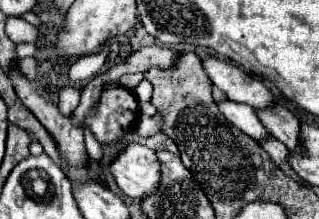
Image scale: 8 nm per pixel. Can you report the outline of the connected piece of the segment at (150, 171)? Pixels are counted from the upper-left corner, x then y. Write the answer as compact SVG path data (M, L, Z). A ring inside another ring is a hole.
M126 144L126 148L120 150L120 154L110 162L108 166L110 174L114 176L118 188L130 196L130 198L144 198L148 192L156 192L156 184L160 182L160 164L156 160L156 154L154 150L150 150L148 146L142 146L142 144Z

